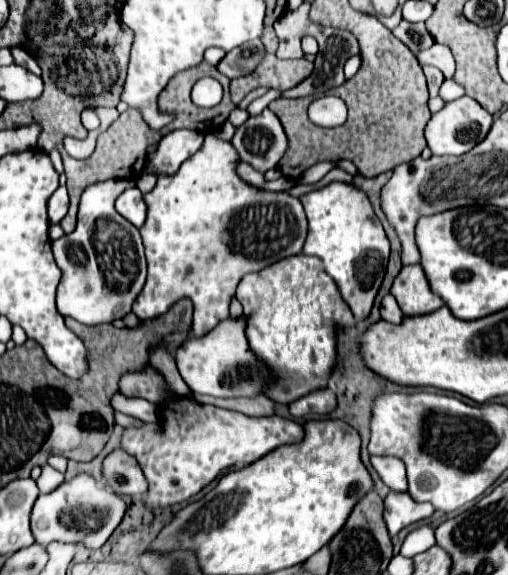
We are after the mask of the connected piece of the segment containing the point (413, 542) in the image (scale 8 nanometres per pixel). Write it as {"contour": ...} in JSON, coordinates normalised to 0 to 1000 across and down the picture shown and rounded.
{"contour":[[[831,913],[831,917],[815,920],[815,923],[799,934],[799,941],[791,944],[787,965],[795,965],[795,969],[815,969],[815,965],[823,965],[823,962],[843,958],[854,944],[858,944],[858,941],[854,941],[854,920],[843,917],[843,913]]]}

